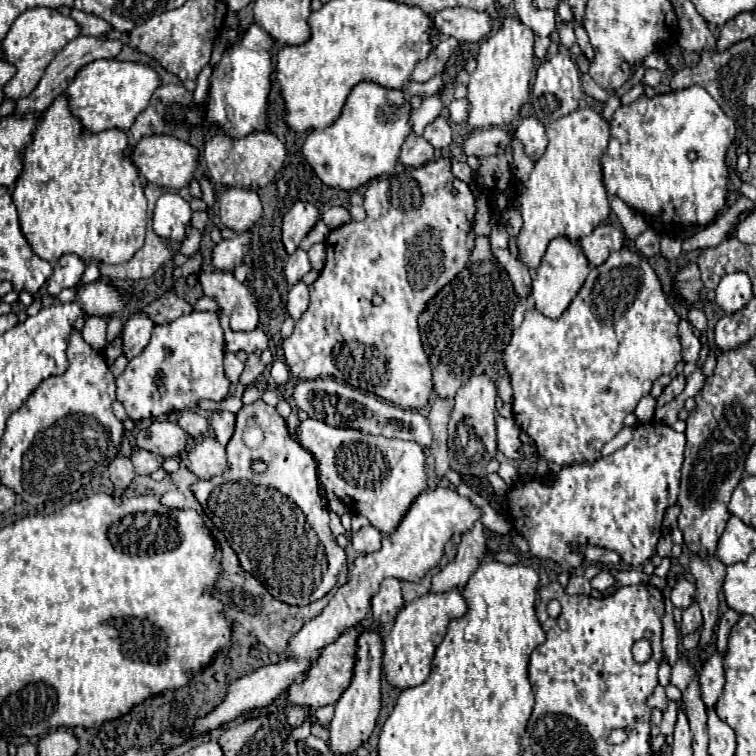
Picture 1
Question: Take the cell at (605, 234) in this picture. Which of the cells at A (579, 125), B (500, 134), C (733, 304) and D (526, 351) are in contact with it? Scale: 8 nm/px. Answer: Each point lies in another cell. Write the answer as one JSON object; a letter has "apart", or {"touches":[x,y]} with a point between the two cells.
{"A":{"touches":[593,230]},"B":"apart","C":"apart","D":{"touches":[608,257]}}

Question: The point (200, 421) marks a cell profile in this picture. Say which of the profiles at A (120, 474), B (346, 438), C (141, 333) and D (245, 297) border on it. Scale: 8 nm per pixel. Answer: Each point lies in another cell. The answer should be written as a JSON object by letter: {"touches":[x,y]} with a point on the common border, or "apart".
{"A":"apart","B":"apart","C":"apart","D":"apart"}

